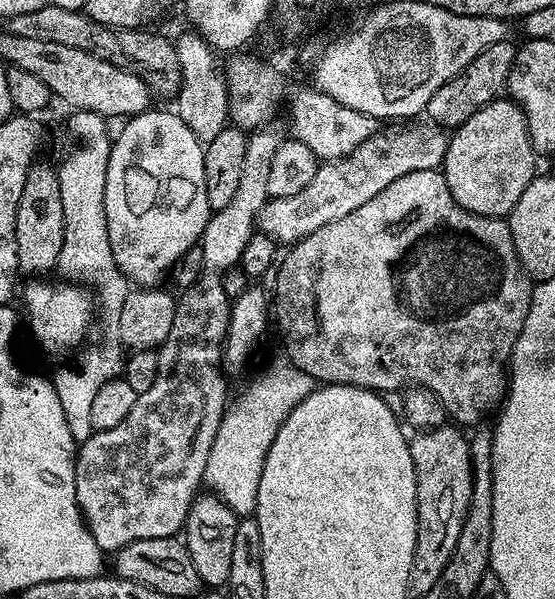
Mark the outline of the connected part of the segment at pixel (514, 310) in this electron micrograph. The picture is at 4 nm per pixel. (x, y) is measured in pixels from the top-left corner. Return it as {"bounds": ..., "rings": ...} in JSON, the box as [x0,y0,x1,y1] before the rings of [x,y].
{"bounds":[272,169,531,427],"rings":[[[441,169],[424,172],[408,172],[408,176],[400,176],[400,180],[392,180],[388,188],[376,192],[372,200],[360,204],[354,212],[348,212],[340,220],[332,220],[332,224],[324,224],[316,232],[289,247],[286,259],[277,267],[278,283],[272,290],[272,298],[278,301],[278,322],[282,325],[282,334],[290,338],[289,361],[300,367],[304,373],[322,384],[345,384],[363,386],[365,390],[382,392],[390,390],[394,382],[386,378],[386,370],[390,374],[411,374],[419,387],[431,390],[442,401],[442,409],[450,414],[455,423],[463,427],[474,426],[489,410],[503,405],[508,393],[508,367],[510,357],[514,354],[514,345],[524,328],[524,320],[528,320],[530,307],[531,279],[518,264],[514,251],[514,241],[509,221],[501,218],[485,218],[479,214],[468,212],[456,200],[452,200],[452,192],[448,192],[445,173]]]}

